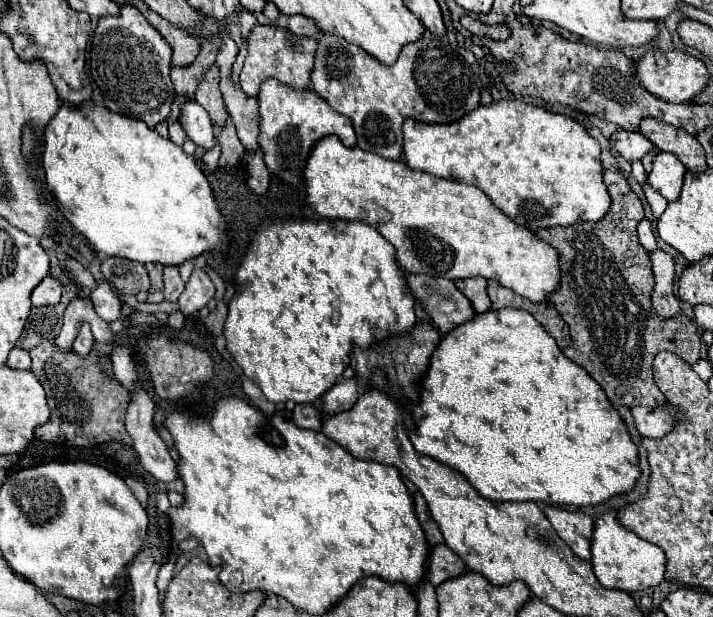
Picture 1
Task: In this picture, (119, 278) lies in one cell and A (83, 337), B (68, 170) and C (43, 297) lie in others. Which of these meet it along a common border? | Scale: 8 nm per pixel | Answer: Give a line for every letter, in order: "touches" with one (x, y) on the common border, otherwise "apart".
A: apart
B: touches (126, 258)
C: apart

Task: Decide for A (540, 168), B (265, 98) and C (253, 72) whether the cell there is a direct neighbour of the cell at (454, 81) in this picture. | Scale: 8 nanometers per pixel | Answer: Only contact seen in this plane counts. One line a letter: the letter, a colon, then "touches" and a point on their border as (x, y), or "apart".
A: touches (429, 123)
B: touches (337, 111)
C: touches (313, 64)

